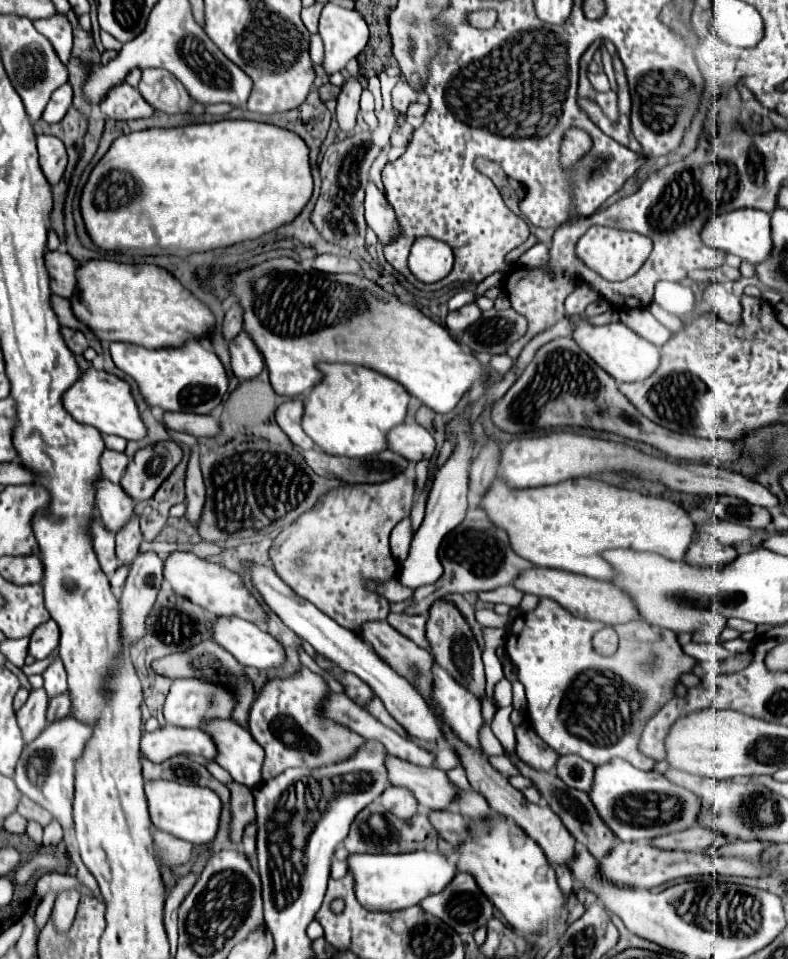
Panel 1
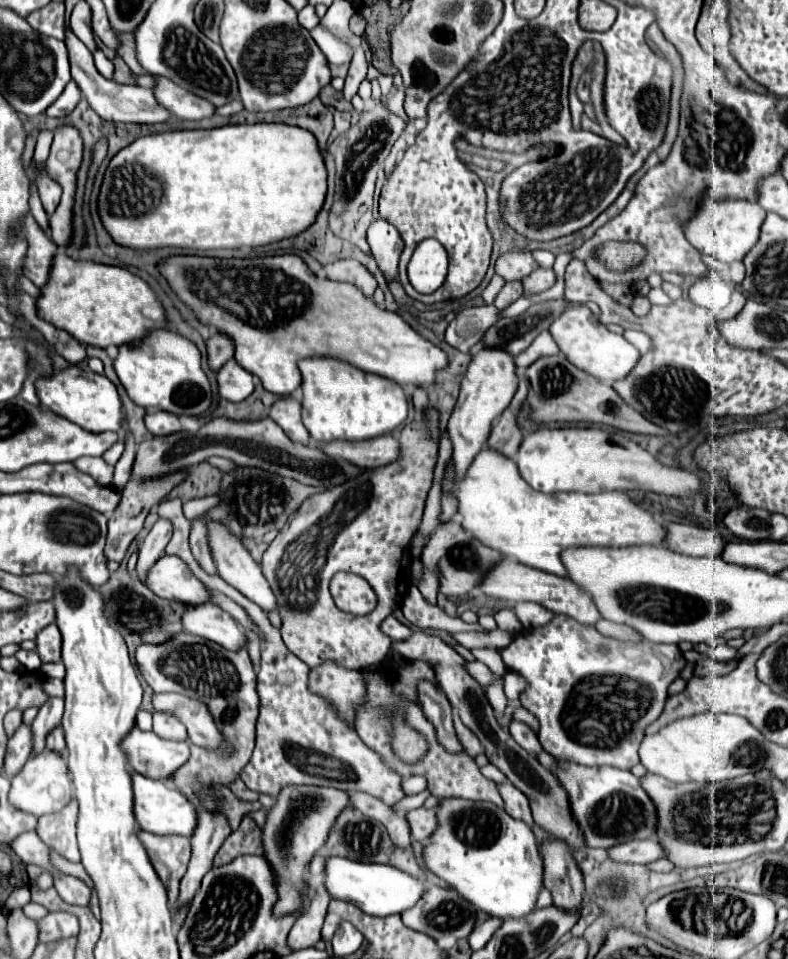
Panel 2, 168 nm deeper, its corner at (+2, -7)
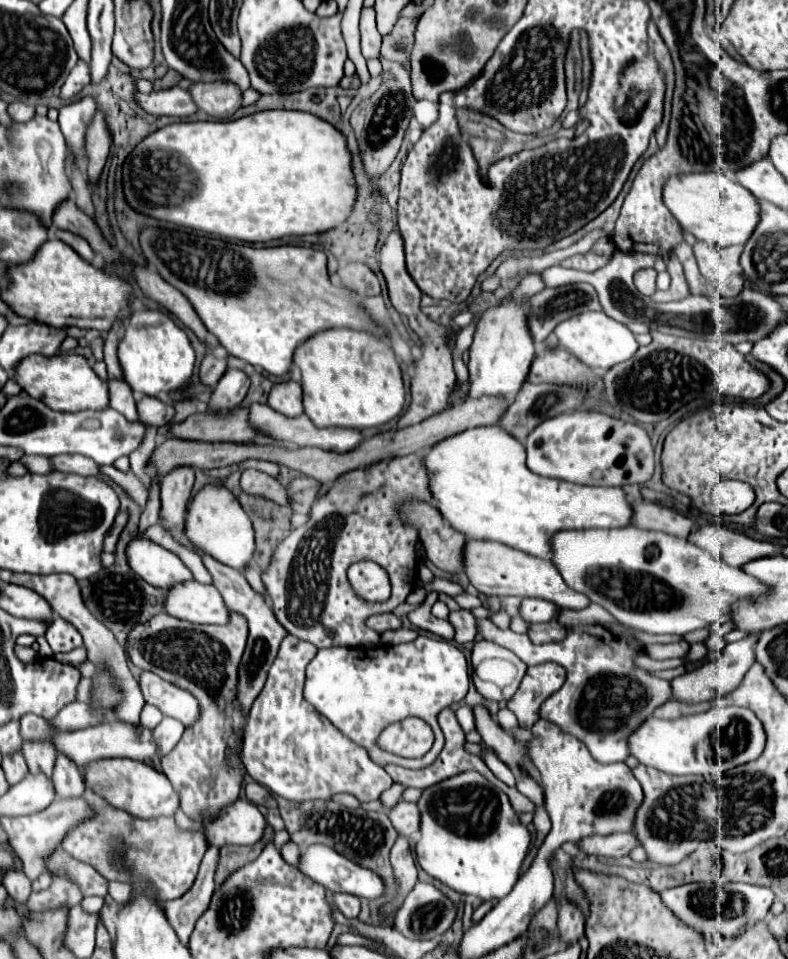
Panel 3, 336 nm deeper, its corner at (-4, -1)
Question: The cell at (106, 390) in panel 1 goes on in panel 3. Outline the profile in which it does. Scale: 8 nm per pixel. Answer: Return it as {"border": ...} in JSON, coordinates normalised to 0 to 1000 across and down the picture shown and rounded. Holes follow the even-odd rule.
{"border":[[[37,370],[16,385],[16,397],[34,408],[39,414],[52,416],[70,429],[105,429],[105,426],[133,426],[138,422],[136,399],[128,397],[108,372],[103,370]]]}

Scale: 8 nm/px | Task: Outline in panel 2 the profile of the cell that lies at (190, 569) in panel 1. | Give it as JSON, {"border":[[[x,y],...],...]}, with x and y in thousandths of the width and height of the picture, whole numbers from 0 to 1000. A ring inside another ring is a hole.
{"border":[[[207,579],[192,591],[184,610],[207,625],[227,627],[235,631],[268,629],[268,614],[240,595],[232,583],[222,579]]]}

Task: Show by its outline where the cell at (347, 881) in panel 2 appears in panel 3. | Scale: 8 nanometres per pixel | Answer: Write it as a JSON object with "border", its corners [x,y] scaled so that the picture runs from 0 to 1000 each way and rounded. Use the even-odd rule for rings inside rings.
{"border":[[[392,881],[382,894],[379,894],[379,902],[377,906],[395,914],[397,919],[402,919],[405,923],[410,923],[412,927],[423,929],[423,931],[445,931],[453,935],[463,935],[463,937],[478,937],[481,933],[486,933],[489,925],[486,925],[486,917],[476,910],[471,910],[468,906],[461,906],[456,902],[451,902],[448,898],[440,898],[435,892],[425,889],[420,883],[415,881]]]}

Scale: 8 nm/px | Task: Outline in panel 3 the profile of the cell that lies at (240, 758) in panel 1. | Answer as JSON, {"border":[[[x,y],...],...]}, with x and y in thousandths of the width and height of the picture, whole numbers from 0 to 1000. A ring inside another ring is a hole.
{"border":[[[179,700],[176,714],[184,731],[189,735],[197,735],[212,748],[227,750],[232,756],[240,756],[242,752],[247,752],[253,743],[253,733],[235,718],[222,716],[220,712],[204,708],[192,700]]]}

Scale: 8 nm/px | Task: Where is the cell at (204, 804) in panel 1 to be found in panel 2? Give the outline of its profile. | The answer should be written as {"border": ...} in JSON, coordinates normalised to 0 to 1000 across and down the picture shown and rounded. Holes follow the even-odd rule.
{"border":[[[169,806],[169,825],[171,825],[171,850],[181,867],[197,871],[230,871],[237,875],[247,869],[250,842],[240,833],[235,833],[230,825],[212,821],[207,814],[194,814],[176,806]]]}

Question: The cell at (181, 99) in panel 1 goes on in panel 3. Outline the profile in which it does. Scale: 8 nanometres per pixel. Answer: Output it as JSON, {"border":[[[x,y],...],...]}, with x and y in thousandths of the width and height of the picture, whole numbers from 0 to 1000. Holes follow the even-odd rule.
{"border":[[[288,84],[275,87],[250,87],[240,93],[253,114],[263,116],[268,122],[293,122],[306,112],[308,95]]]}

